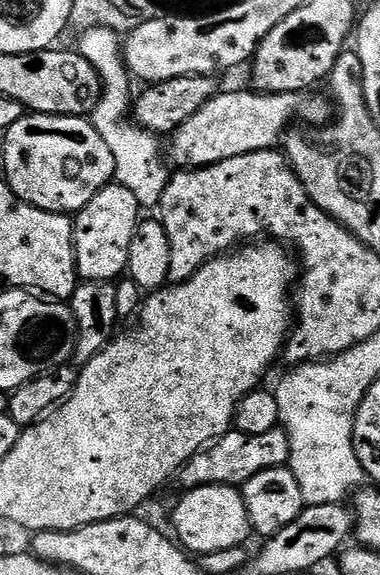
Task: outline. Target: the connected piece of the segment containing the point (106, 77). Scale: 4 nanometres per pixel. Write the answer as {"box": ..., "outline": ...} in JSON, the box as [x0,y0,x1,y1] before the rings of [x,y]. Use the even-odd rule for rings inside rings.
{"box":[75,28,171,209],"outline":[[[87,28],[80,33],[75,44],[75,51],[95,70],[101,79],[101,100],[95,106],[91,119],[95,130],[99,130],[99,138],[107,142],[112,156],[115,157],[115,180],[122,184],[131,194],[135,194],[135,202],[142,209],[156,209],[163,198],[163,190],[167,190],[167,182],[171,175],[166,161],[163,159],[163,144],[156,135],[146,128],[138,128],[131,116],[131,92],[129,96],[129,80],[131,73],[125,66],[123,40],[118,32],[110,28]]]}

